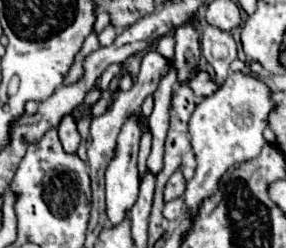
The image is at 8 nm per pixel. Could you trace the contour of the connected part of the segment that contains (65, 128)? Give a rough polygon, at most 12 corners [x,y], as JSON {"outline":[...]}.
{"outline":[[66,115],[58,135],[66,153],[76,153],[80,133],[74,117]]}

